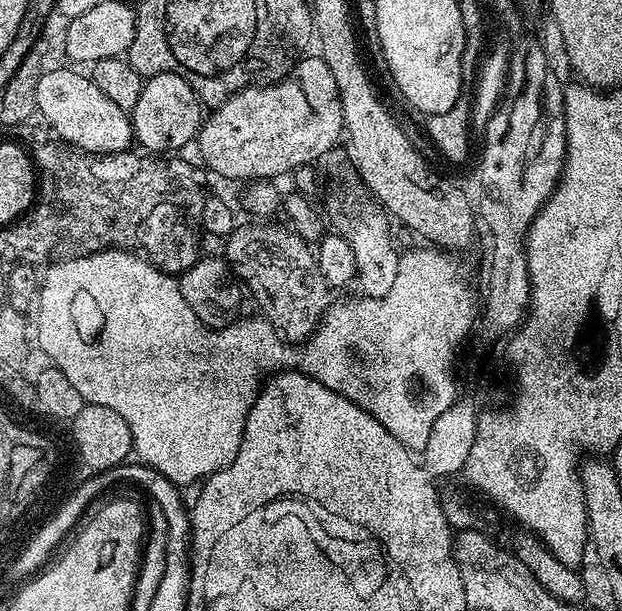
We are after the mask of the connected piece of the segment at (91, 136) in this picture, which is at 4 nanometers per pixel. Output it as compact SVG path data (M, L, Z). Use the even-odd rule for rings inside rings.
M61 68L48 72L39 80L36 110L48 121L55 137L71 146L91 154L122 154L133 145L132 119L129 111L118 108L92 82L87 73L79 74L76 68ZM72 69L72 70L68 70Z

